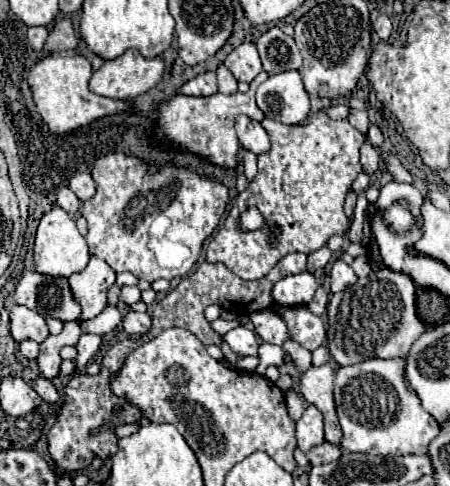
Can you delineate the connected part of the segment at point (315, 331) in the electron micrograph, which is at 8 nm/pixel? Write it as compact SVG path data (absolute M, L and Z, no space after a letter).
M287 307L281 311L285 311L285 323L289 327L289 333L299 345L309 351L325 345L327 331L321 317L309 313L307 307Z

